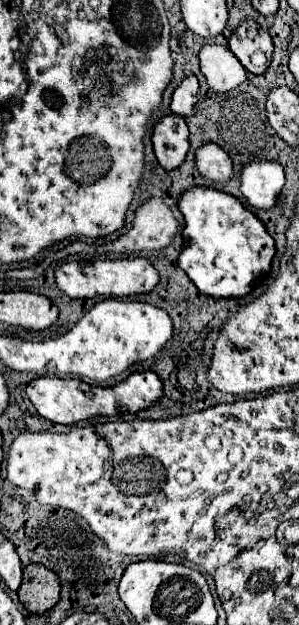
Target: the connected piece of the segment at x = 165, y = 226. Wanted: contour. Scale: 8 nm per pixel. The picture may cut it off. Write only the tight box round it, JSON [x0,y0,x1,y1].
[112,199,178,253]

